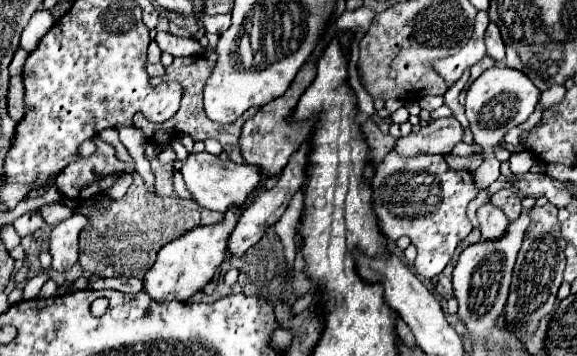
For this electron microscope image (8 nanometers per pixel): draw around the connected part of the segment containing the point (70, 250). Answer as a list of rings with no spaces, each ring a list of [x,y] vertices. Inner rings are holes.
[[[73,214],[71,218],[53,226],[53,230],[49,234],[49,240],[47,240],[53,270],[65,272],[77,262],[77,256],[79,256],[77,238],[79,238],[79,232],[83,230],[85,224],[87,224],[85,216]],[[57,246],[59,246],[59,254],[57,254]]]

